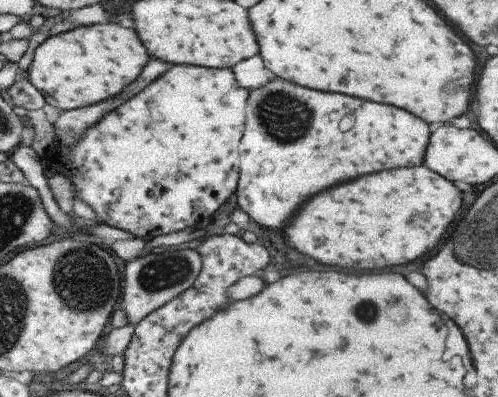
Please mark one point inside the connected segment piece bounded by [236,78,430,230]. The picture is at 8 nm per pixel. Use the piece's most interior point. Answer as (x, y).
(298, 142)

